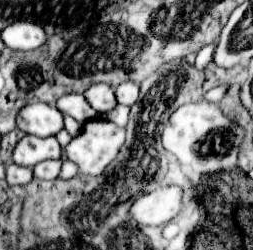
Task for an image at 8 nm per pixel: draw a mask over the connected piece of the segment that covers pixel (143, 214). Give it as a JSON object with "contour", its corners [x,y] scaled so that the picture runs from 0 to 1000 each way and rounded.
{"contour":[[[636,748],[565,788],[549,788],[518,820],[518,868],[549,908],[652,900],[676,884],[715,828],[715,756],[708,748]]]}

